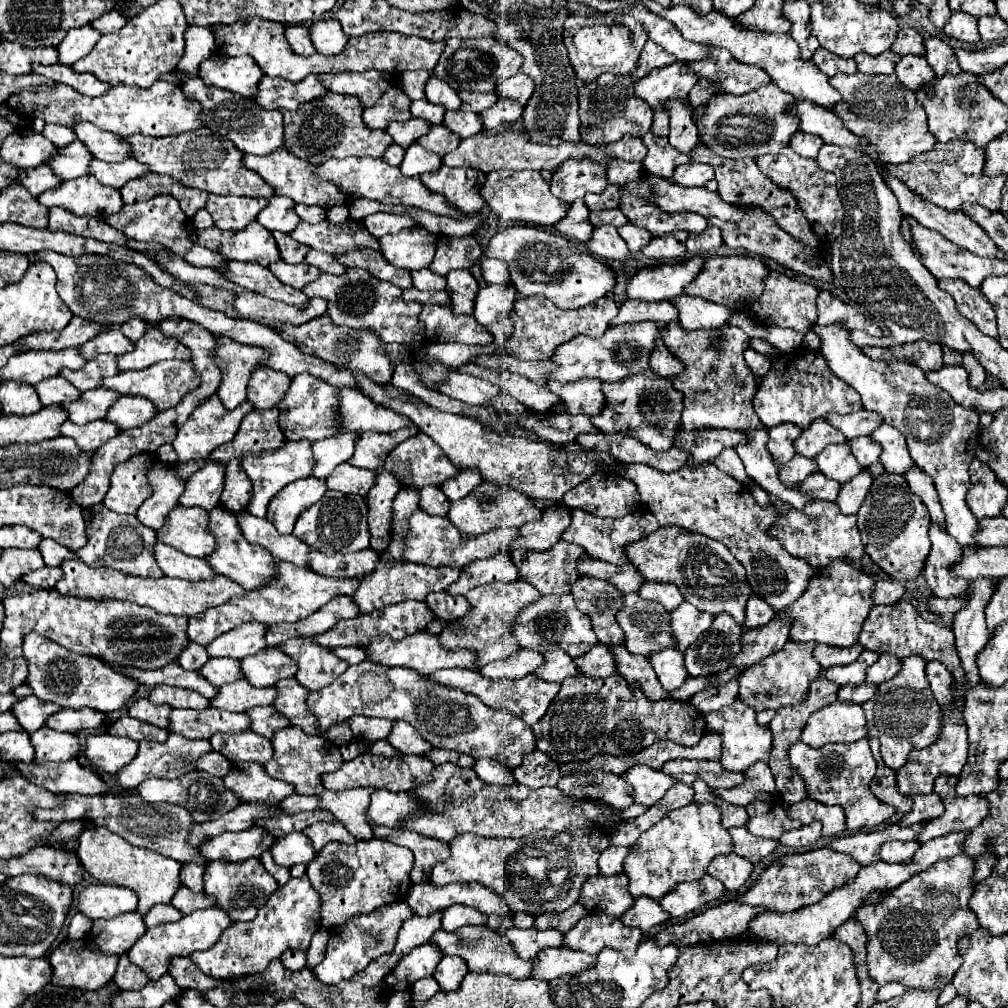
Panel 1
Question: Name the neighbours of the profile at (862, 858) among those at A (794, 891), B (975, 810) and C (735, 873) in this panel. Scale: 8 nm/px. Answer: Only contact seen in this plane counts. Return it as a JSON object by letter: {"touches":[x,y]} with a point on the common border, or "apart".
{"A":{"touches":[844,854]},"B":{"touches":[918,831]},"C":"apart"}

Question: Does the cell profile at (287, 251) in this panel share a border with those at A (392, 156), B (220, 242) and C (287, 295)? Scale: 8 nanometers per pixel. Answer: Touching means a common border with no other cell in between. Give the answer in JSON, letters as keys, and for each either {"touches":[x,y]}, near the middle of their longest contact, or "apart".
{"A":"apart","B":{"touches":[276,245]},"C":"apart"}

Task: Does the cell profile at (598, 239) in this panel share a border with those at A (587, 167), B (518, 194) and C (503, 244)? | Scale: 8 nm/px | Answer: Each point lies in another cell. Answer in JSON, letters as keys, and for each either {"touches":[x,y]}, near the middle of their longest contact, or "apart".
{"A":"apart","B":"apart","C":{"touches":[596,256]}}

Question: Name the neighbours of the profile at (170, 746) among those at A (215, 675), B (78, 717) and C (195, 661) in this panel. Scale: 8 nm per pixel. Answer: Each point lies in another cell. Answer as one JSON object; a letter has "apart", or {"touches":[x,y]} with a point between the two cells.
{"A":"apart","B":"apart","C":"apart"}

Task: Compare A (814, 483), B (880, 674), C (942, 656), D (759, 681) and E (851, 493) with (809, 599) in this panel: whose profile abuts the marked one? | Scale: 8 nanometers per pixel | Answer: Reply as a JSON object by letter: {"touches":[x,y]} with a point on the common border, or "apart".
{"A":"apart","B":"apart","C":{"touches":[863,623]},"D":{"touches":[801,641]},"E":"apart"}

